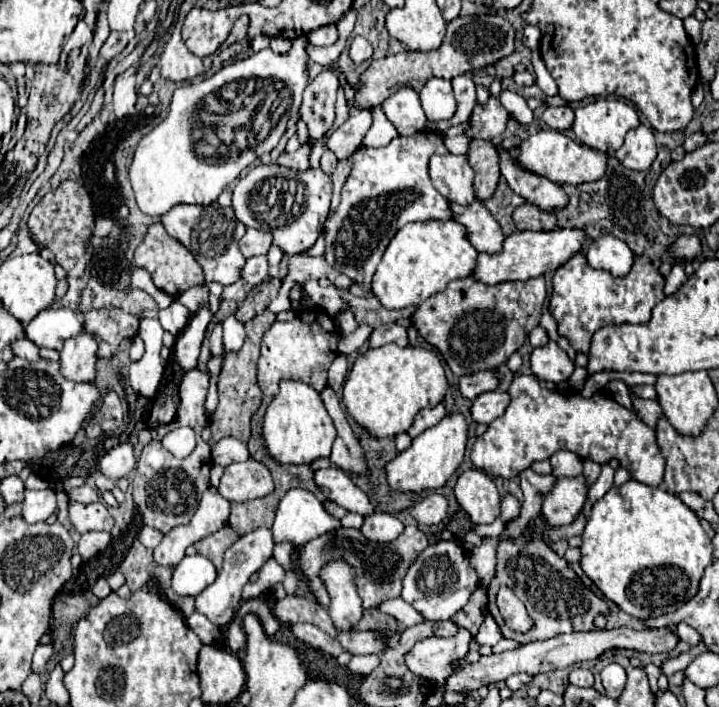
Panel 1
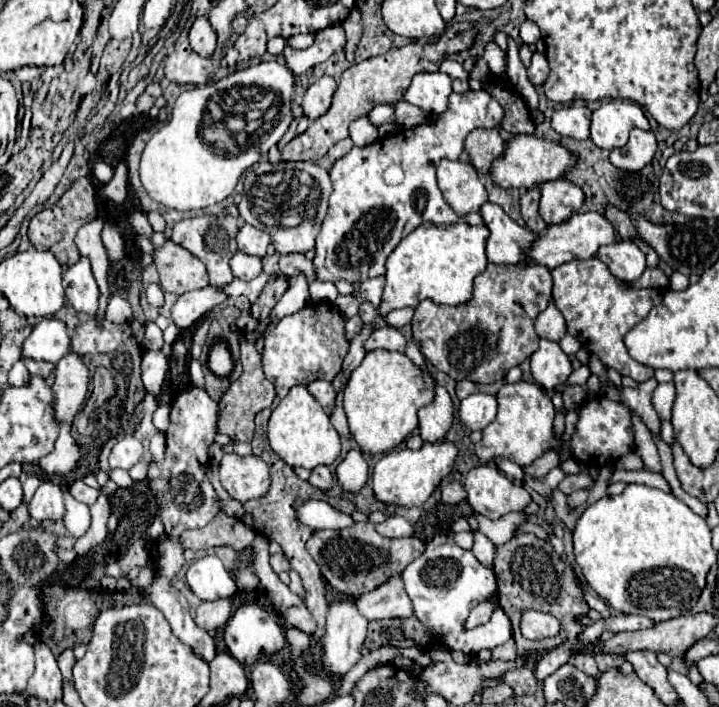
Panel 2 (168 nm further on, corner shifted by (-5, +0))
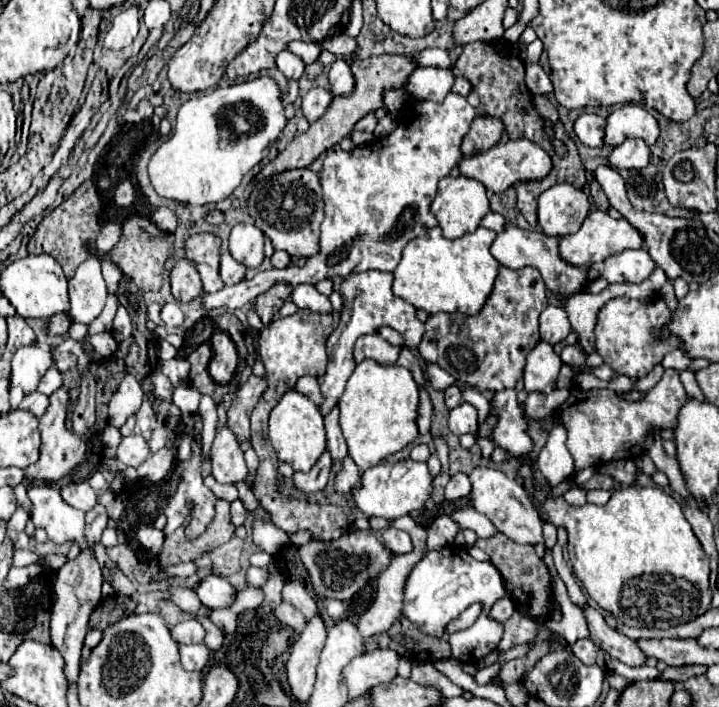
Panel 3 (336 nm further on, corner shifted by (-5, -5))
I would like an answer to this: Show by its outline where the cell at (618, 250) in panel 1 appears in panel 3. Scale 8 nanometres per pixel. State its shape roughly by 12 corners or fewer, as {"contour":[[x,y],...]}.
{"contour":[[645,249],[603,261],[609,283],[641,283],[657,263]]}

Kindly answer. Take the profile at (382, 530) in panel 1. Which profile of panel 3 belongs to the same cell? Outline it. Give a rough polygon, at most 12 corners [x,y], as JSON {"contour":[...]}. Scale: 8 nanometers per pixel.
{"contour":[[383,531],[383,545],[395,555],[411,553],[409,533]]}

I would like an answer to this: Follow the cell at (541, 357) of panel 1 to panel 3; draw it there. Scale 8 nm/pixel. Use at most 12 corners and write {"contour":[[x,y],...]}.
{"contour":[[541,341],[525,361],[527,393],[551,393],[563,361]]}

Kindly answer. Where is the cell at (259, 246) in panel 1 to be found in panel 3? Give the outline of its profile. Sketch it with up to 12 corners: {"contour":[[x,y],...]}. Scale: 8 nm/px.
{"contour":[[246,211],[229,235],[233,259],[259,267],[265,258],[263,231]]}

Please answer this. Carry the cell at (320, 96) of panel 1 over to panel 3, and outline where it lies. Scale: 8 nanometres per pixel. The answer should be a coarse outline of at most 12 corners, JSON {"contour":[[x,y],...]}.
{"contour":[[311,89],[301,107],[309,123],[327,111],[333,101],[329,89]]}

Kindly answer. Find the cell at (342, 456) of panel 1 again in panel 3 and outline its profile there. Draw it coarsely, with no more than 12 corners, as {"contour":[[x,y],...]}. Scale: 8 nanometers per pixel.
{"contour":[[311,375],[299,377],[295,391],[307,395],[315,405],[323,403],[319,383]]}

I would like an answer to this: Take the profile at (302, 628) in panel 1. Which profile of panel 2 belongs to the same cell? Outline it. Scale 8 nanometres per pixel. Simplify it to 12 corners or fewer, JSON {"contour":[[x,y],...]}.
{"contour":[[287,608],[283,618],[289,626],[315,634],[317,624],[307,608]]}

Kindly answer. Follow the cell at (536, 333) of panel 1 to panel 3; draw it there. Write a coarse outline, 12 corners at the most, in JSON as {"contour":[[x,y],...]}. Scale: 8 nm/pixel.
{"contour":[[561,305],[541,313],[541,339],[557,345],[571,331]]}

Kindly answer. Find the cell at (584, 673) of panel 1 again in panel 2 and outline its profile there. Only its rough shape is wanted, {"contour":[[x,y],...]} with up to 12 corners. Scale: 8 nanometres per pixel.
{"contour":[[591,654],[573,656],[573,666],[597,678],[599,670]]}

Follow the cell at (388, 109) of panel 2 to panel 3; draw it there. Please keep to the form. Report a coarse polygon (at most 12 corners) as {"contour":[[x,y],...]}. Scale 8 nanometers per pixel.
{"contour":[[365,115],[355,123],[353,131],[373,133],[377,117]]}

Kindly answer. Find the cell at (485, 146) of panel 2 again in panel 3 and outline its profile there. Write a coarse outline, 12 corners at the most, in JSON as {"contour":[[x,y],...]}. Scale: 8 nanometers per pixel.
{"contour":[[491,115],[475,117],[461,143],[463,155],[499,143],[503,123]]}

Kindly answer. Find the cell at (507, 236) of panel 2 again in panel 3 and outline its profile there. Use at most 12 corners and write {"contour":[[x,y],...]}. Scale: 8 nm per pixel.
{"contour":[[507,225],[491,245],[509,267],[537,267],[547,289],[571,297],[587,269],[559,257],[561,237]]}

